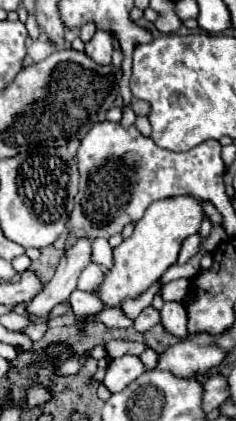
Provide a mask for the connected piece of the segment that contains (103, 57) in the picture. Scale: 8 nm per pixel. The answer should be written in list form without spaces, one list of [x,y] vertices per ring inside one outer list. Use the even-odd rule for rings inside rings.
[[[97,28],[95,36],[87,42],[85,46],[87,56],[91,56],[99,64],[111,64],[111,54],[113,54],[113,34],[109,30]]]

